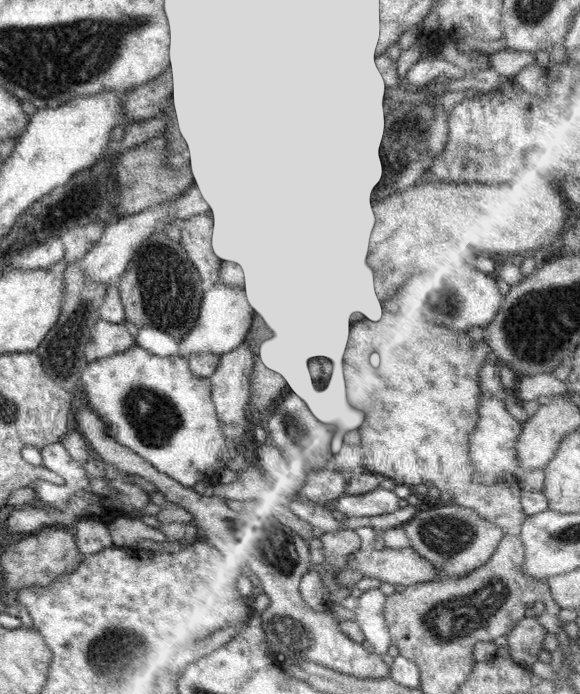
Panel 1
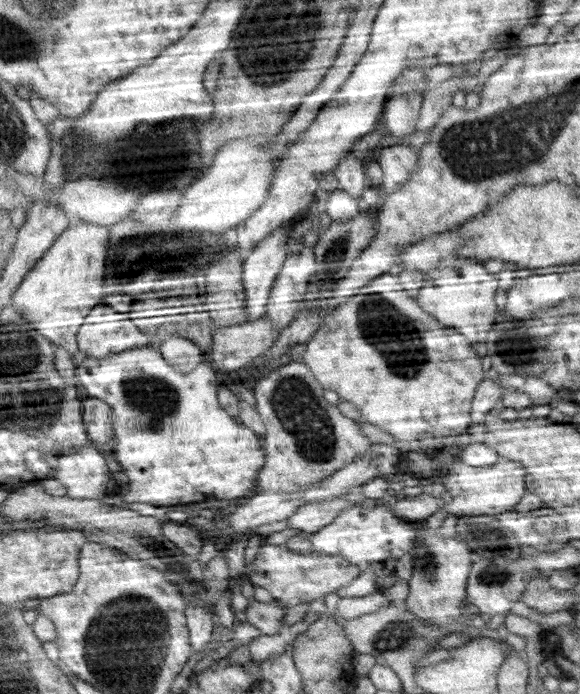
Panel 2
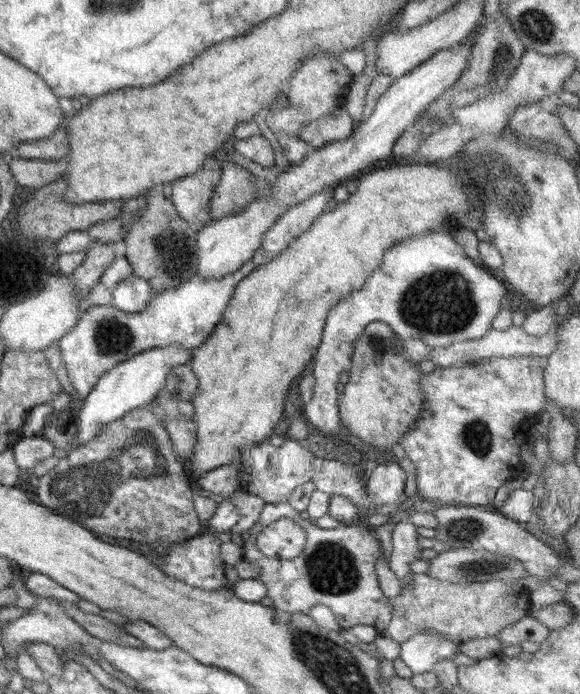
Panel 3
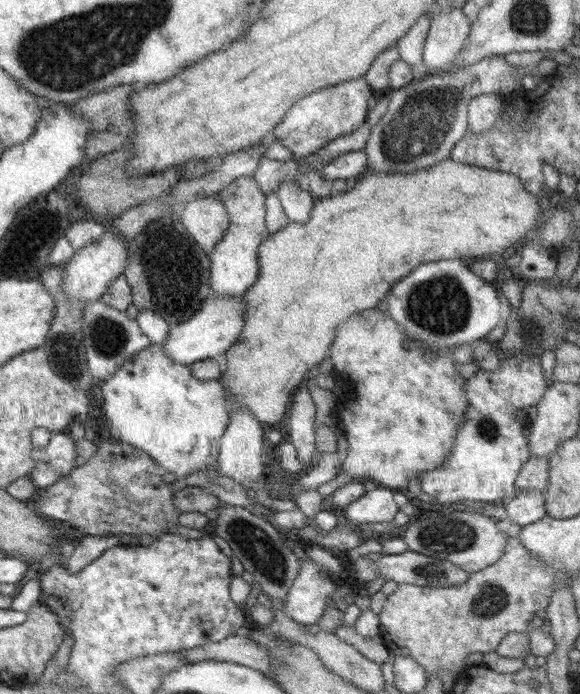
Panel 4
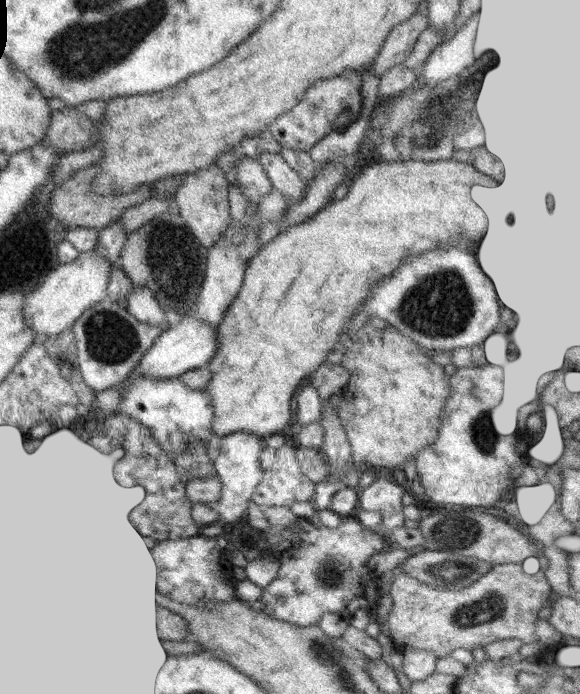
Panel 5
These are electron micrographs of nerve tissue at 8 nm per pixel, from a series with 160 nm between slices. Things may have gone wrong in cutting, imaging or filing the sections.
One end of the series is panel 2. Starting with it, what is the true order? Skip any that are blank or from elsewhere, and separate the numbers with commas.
2, 1, 4, 5, 3

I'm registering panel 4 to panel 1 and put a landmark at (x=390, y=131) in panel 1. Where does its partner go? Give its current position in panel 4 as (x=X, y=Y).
(x=395, y=124)

